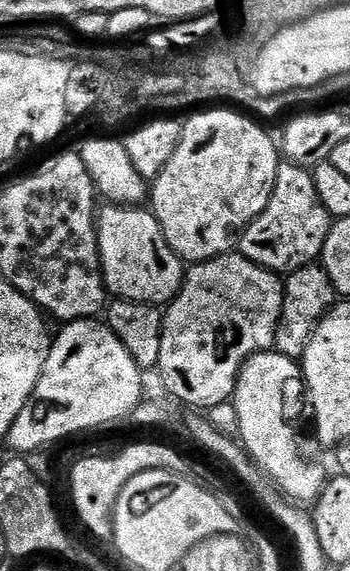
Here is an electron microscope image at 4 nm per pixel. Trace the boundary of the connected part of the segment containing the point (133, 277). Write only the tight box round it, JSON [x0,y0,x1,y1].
[97,205,185,306]

